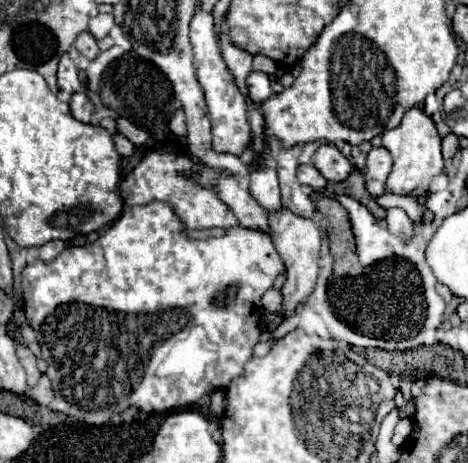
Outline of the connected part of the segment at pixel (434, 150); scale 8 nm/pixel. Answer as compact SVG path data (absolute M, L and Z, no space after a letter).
M410 108L396 128L386 130L382 134L382 144L392 154L392 160L394 160L392 172L386 182L386 192L408 194L414 198L428 194L428 186L432 178L438 176L444 168L444 160L440 154L440 136L430 116L426 116L424 110L420 108Z

